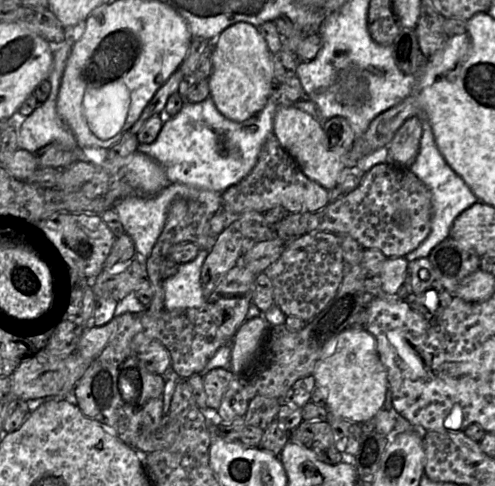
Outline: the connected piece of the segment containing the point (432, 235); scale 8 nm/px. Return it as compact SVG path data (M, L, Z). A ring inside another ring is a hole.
M422 120L423 134L420 140L418 155L414 163L409 167L430 190L432 196L432 222L428 237L405 258L410 263L419 258L428 257L430 252L447 239L454 220L466 209L478 202L470 188L446 163L436 146L432 127L427 120Z

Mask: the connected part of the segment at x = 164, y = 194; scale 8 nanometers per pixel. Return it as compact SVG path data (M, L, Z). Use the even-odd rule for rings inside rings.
M170 183L161 191L153 195L126 196L115 203L114 208L124 228L124 233L129 235L134 242L136 253L140 256L150 256L152 249L157 242L166 220L170 204L178 199L192 199L203 203L209 213L215 214L221 209L221 193L193 187L181 183Z

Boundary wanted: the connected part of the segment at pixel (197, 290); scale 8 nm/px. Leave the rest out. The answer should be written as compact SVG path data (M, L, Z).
M200 250L193 260L179 264L176 274L163 280L166 310L205 308L201 268L207 254L208 251Z

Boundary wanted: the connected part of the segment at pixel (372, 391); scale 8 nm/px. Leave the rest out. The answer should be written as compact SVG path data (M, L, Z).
M346 328L329 343L313 374L316 385L325 392L327 411L343 419L363 423L384 406L388 389L387 370L383 365L375 337L364 329Z

